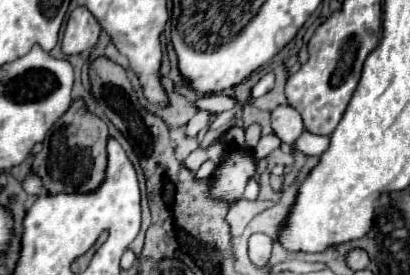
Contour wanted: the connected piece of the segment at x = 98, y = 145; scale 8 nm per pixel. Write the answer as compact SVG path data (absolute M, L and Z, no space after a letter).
M75 101L45 137L43 149L33 157L31 171L41 177L49 195L93 193L105 181L107 139L107 123L89 113L83 101Z

